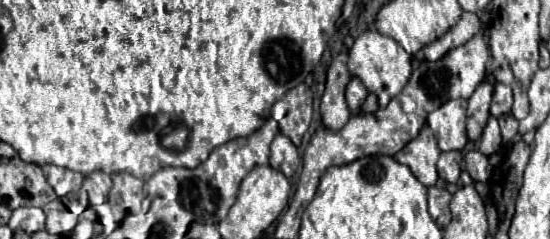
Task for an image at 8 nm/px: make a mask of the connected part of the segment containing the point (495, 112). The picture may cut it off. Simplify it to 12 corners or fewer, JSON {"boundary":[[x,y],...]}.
{"boundary":[[506,84],[494,86],[492,116],[512,110],[512,90]]}

